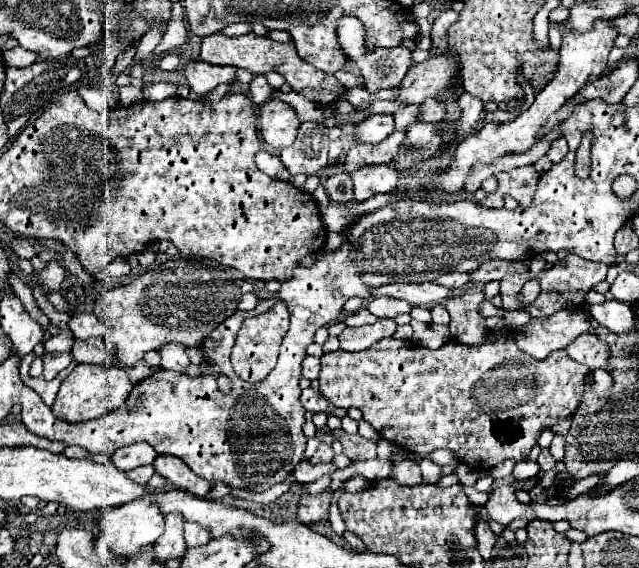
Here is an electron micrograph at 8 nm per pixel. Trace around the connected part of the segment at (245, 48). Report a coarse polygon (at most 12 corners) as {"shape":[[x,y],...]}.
{"shape":[[247,33],[205,37],[201,61],[277,71],[321,107],[345,93],[293,43]]}

